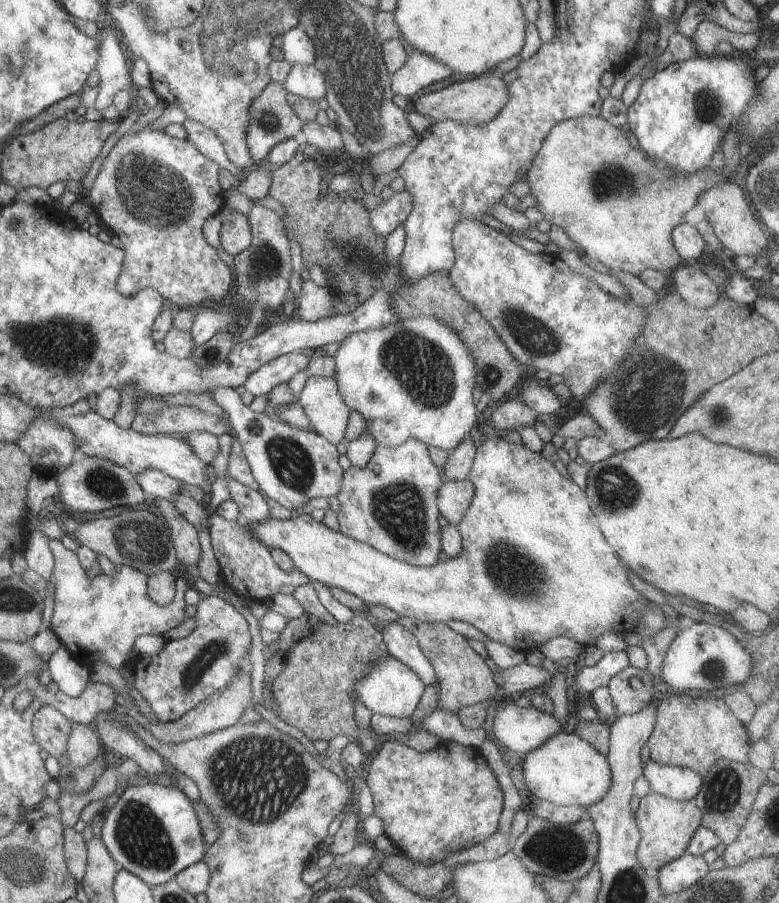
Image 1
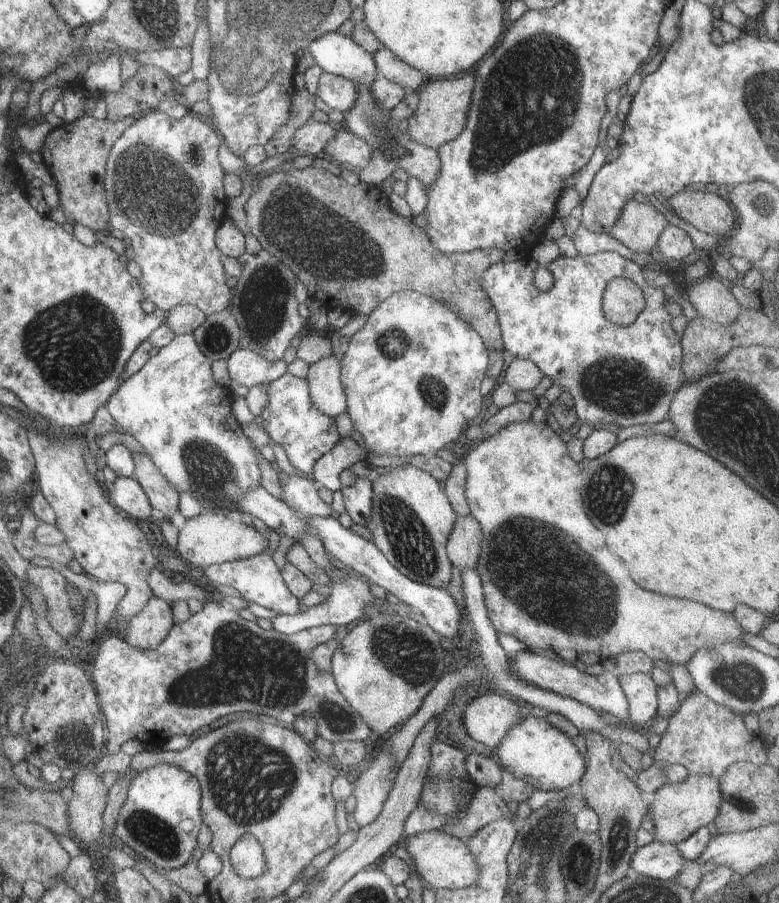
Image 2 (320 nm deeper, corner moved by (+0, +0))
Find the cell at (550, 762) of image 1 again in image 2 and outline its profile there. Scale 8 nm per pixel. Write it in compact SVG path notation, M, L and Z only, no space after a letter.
M528 708L494 749L494 756L504 771L538 791L569 789L571 784L581 780L586 771L583 757L572 739L555 729L545 718L531 715Z

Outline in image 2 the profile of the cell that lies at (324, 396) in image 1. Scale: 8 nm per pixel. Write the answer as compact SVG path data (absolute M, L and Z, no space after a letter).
M332 354L312 363L306 376L313 405L334 418L347 410L341 372L341 362Z

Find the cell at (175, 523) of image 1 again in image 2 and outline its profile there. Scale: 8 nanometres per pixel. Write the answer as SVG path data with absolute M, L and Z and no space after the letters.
M134 451L132 452L132 458L135 462L135 471L132 478L137 479L140 486L143 486L143 489L147 491L152 506L155 506L156 510L160 510L161 519L167 518L172 522L172 517L179 513L179 500L181 494L168 482L168 479L163 474L160 474L158 467L146 453Z

